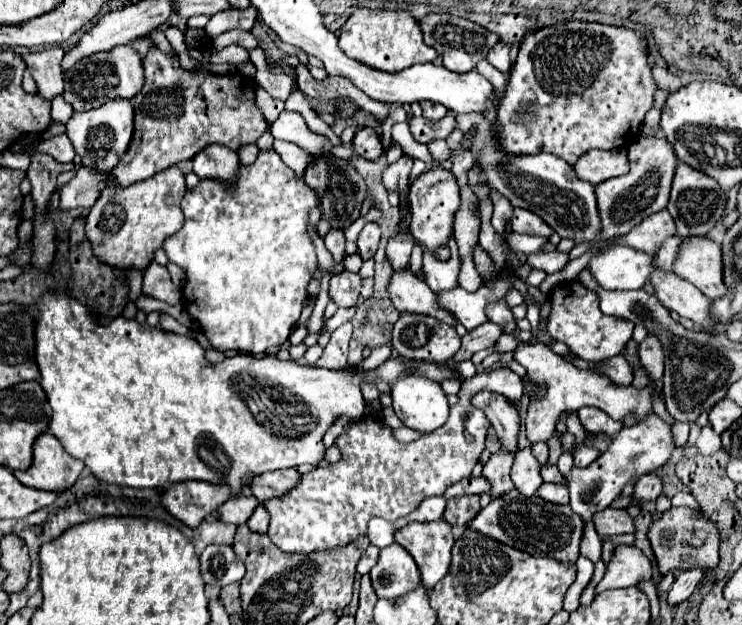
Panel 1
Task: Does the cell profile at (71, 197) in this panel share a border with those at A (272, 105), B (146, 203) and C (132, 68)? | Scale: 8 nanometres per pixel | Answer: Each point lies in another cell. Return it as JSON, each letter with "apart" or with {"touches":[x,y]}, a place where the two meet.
{"A":{"touches":[259,108]},"B":{"touches":[131,183]},"C":{"touches":[143,80]}}

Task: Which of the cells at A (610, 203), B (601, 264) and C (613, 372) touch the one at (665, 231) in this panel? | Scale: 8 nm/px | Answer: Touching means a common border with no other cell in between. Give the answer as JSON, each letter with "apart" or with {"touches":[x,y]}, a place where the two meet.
{"A":{"touches":[641,222]},"B":{"touches":[635,248]},"C":"apart"}

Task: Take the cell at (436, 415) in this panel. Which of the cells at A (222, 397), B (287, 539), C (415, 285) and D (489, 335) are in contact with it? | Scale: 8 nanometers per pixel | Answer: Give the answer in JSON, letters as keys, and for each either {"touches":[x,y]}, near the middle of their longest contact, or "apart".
{"A":{"touches":[404,377]},"B":{"touches":[440,426]},"C":"apart","D":"apart"}

